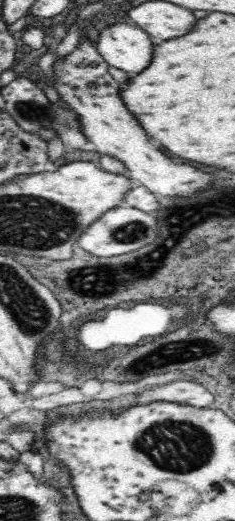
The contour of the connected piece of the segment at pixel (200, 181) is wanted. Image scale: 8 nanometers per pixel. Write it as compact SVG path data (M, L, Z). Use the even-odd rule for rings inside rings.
M86 27L81 28L78 45L67 55L57 57L53 65L52 86L59 99L75 112L79 120L79 128L85 134L89 149L101 155L111 155L125 163L125 167L133 173L133 179L139 181L151 193L158 197L189 197L195 191L213 183L213 177L193 165L175 163L171 157L165 157L161 149L157 149L139 127L135 117L125 109L119 99L119 83L107 72L109 65L95 48Z

